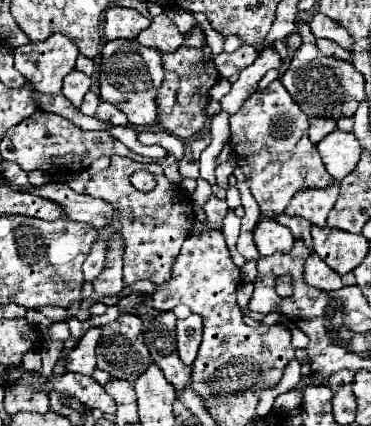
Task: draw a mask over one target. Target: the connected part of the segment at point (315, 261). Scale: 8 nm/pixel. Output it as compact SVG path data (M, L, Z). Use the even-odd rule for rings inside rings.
M310 254L304 266L304 280L308 280L310 286L330 292L330 290L338 290L342 288L342 280L338 274L332 274L332 270L328 270L328 266L324 266L324 262L320 262L320 258L316 258L316 254Z

